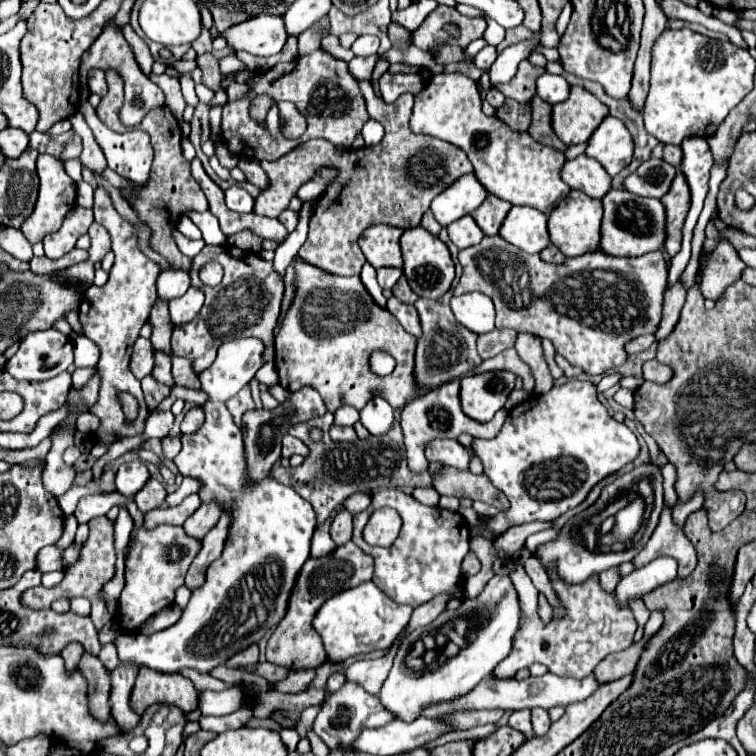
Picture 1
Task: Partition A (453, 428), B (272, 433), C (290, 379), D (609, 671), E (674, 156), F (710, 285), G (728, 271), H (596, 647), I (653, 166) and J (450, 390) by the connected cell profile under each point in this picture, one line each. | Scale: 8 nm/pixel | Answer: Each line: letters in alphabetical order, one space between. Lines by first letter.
A J
B
C
D
E
F G
H
I

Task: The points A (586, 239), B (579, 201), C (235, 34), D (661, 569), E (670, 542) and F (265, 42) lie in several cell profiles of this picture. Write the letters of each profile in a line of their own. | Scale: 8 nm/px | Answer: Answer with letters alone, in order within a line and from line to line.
A B
C F
D
E

